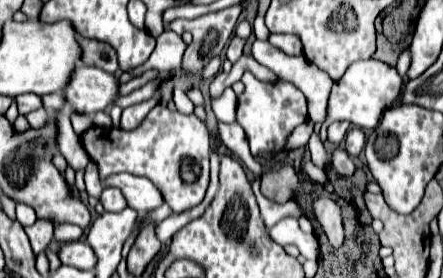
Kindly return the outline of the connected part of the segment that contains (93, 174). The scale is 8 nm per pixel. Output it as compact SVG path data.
M92 161L88 163L88 167L84 171L84 177L86 177L86 191L88 191L88 195L90 197L100 197L100 193L102 193L104 187L102 187L102 183L98 179L98 171L96 171L96 167L94 167Z

